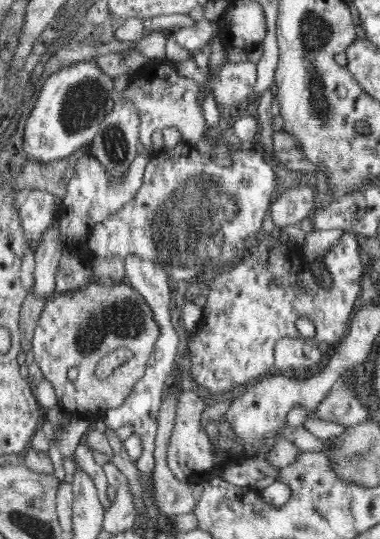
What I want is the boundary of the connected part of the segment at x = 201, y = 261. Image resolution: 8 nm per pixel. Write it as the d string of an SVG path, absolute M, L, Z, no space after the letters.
M231 141L229 145L231 148L228 151L230 151L230 157L232 157L233 160L232 167L218 167L218 165L212 163L211 155L206 153L201 154L190 146L184 146L176 152L153 154L144 172L142 187L136 193L136 196L124 204L115 215L110 215L107 219L100 222L100 224L93 226L93 229L90 231L88 247L94 252L94 257L104 259L110 258L110 254L112 254L112 256L119 256L125 260L128 255L136 255L141 259L159 263L168 274L168 278L174 278L176 280L183 277L186 279L189 277L194 278L197 276L197 273L202 273L205 269L216 269L220 266L223 268L228 267L232 263L236 263L238 260L243 259L244 252L248 250L250 244L254 242L256 234L258 234L259 230L262 228L262 221L270 208L270 196L272 196L277 189L277 184L274 170L272 170L273 164L271 164L271 162L266 162L262 156L262 152L256 151L255 149L242 149L239 144L234 141Z

